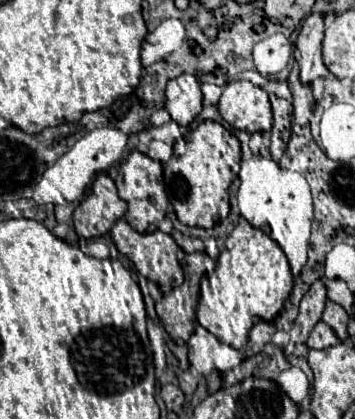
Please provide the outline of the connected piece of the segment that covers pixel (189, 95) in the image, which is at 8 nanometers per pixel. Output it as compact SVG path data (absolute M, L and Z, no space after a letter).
M183 73L167 83L165 109L179 125L189 125L201 113L203 93L195 75Z

